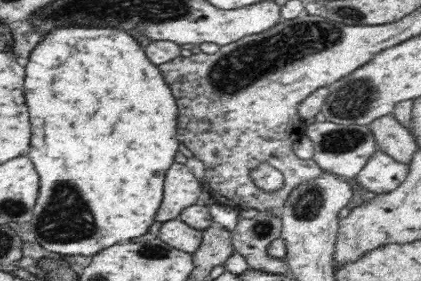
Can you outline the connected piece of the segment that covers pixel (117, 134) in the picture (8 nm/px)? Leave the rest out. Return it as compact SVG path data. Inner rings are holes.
M60 27L52 35L44 37L42 43L34 48L30 61L26 65L26 105L32 121L32 149L30 159L34 163L39 179L39 193L33 209L30 229L36 235L36 242L49 252L60 255L84 255L92 257L106 247L112 247L122 241L132 241L147 233L156 221L155 217L163 200L164 180L170 166L175 162L179 142L176 140L176 123L179 114L176 98L164 82L158 66L148 60L144 49L138 45L132 35L118 29L94 29L94 27Z

